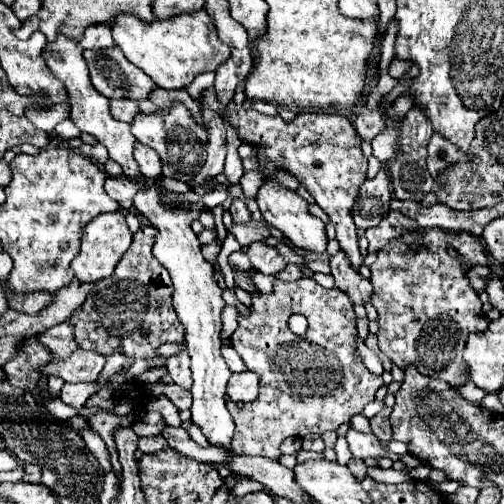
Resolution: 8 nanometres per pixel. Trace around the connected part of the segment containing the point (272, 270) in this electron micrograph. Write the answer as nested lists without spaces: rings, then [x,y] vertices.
[[[260,241],[252,243],[246,251],[246,255],[250,257],[250,263],[256,271],[264,273],[264,275],[278,275],[284,267],[286,261],[278,255],[278,251],[274,247],[266,247]]]

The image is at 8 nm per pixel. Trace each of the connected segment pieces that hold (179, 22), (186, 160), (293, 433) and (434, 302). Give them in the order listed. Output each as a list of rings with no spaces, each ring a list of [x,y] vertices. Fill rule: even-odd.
[[[204,9],[182,13],[166,21],[156,19],[152,23],[144,23],[130,13],[120,13],[114,17],[112,37],[126,59],[140,67],[162,89],[184,89],[194,81],[196,75],[216,71],[218,65],[230,57],[230,47],[218,39],[214,21]]]
[[[172,103],[154,115],[140,115],[132,123],[136,141],[154,149],[162,159],[162,173],[178,181],[192,181],[206,161],[206,131],[198,127],[182,103]]]
[[[276,279],[274,291],[270,295],[252,297],[250,317],[240,317],[240,325],[230,341],[246,367],[260,375],[262,393],[256,401],[244,403],[238,409],[230,409],[228,405],[228,411],[236,423],[232,451],[238,455],[262,455],[268,459],[278,459],[280,443],[286,437],[306,437],[310,433],[322,435],[326,431],[336,431],[342,423],[348,423],[354,415],[362,413],[362,409],[374,401],[376,391],[382,387],[382,377],[370,373],[364,363],[360,363],[356,353],[356,339],[356,313],[346,293],[338,289],[324,289],[314,279],[300,279],[290,283]],[[294,313],[300,313],[308,319],[308,333],[302,337],[288,329],[288,319]]]
[[[438,227],[422,231],[426,247],[412,251],[400,239],[390,241],[380,253],[376,263],[370,265],[372,271],[372,305],[378,311],[378,345],[396,367],[416,367],[422,375],[436,377],[452,385],[462,387],[468,381],[466,361],[462,359],[462,349],[470,333],[486,331],[488,319],[482,313],[482,301],[470,287],[466,271],[458,259],[448,255],[448,245],[452,245],[470,263],[488,263],[482,243],[470,233],[450,233]]]

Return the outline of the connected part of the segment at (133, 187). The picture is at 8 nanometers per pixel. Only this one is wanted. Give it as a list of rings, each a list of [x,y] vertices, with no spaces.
[[[106,177],[104,189],[114,201],[120,203],[120,201],[132,199],[138,193],[138,189],[146,189],[146,185],[142,185],[138,181],[132,181],[128,177]]]

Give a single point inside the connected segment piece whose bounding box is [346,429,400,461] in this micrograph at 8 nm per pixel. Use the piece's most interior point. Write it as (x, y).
(363, 445)

